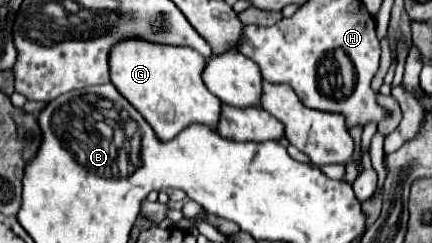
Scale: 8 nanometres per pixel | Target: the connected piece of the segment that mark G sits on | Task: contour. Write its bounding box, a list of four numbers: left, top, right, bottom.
[110,38,222,140]

